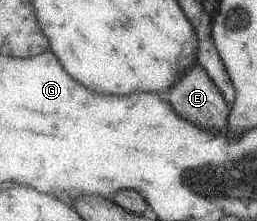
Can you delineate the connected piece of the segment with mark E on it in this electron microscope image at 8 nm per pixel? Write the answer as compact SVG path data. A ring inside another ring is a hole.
M201 64L186 71L186 74L171 88L166 98L175 108L177 115L183 116L183 119L191 121L197 127L207 129L207 131L215 131L215 133L227 129L232 112L231 107L223 97L222 91L217 87L215 80Z

